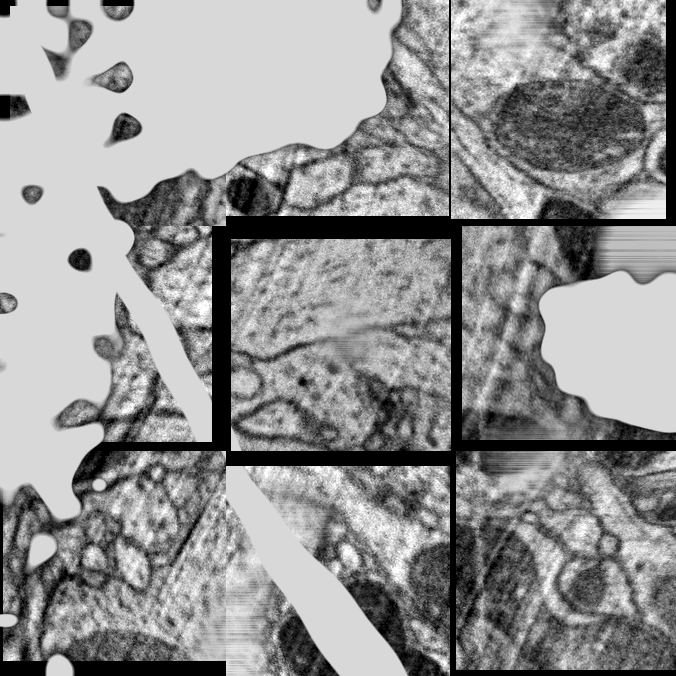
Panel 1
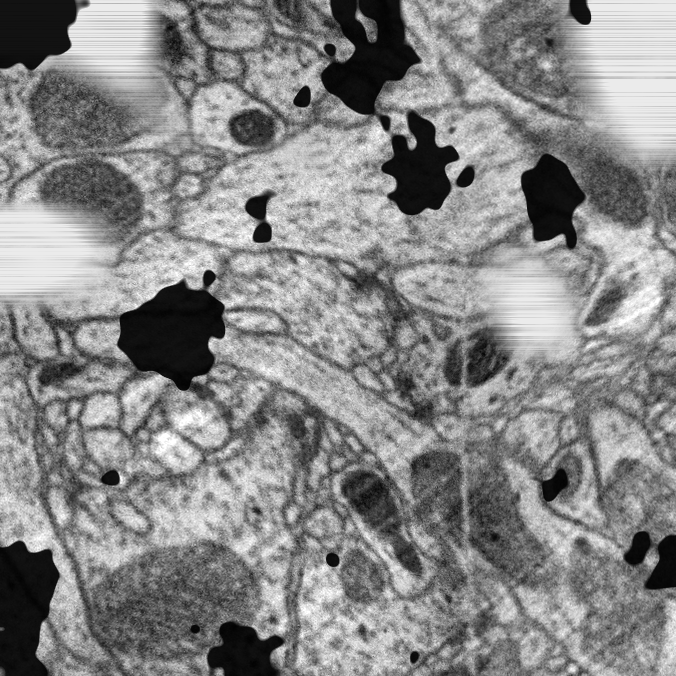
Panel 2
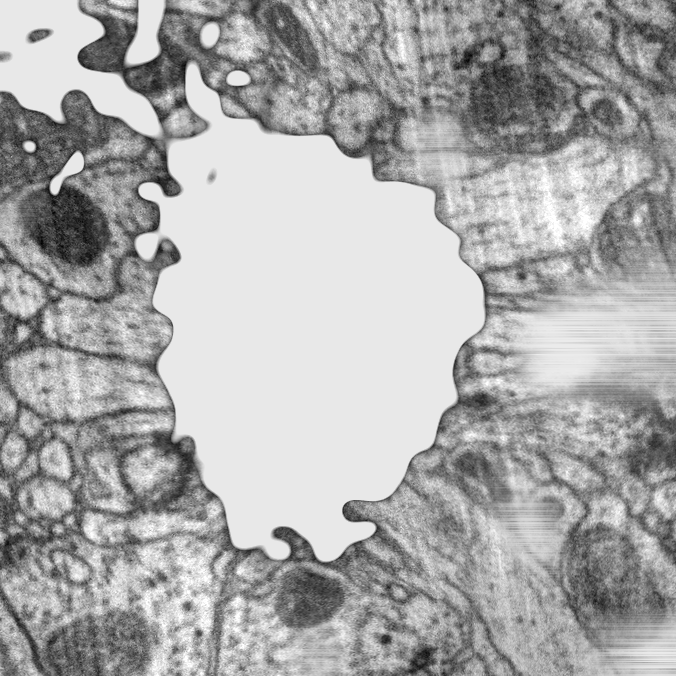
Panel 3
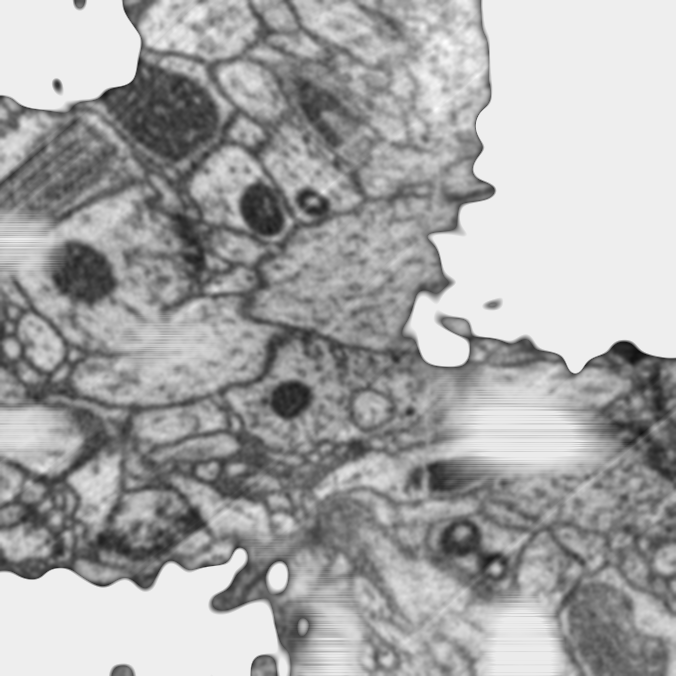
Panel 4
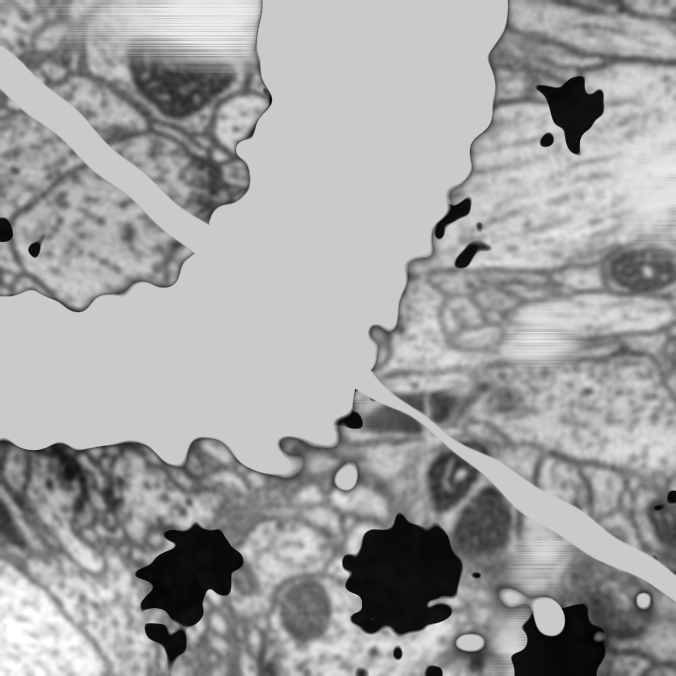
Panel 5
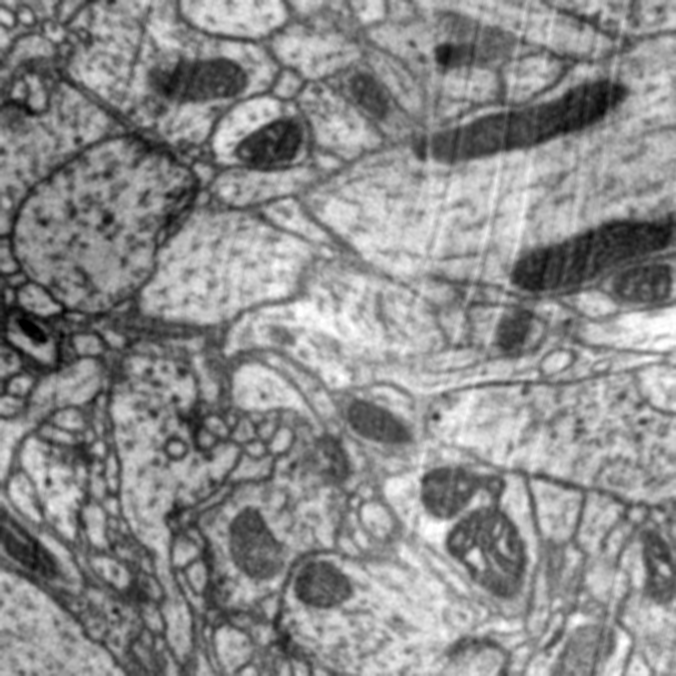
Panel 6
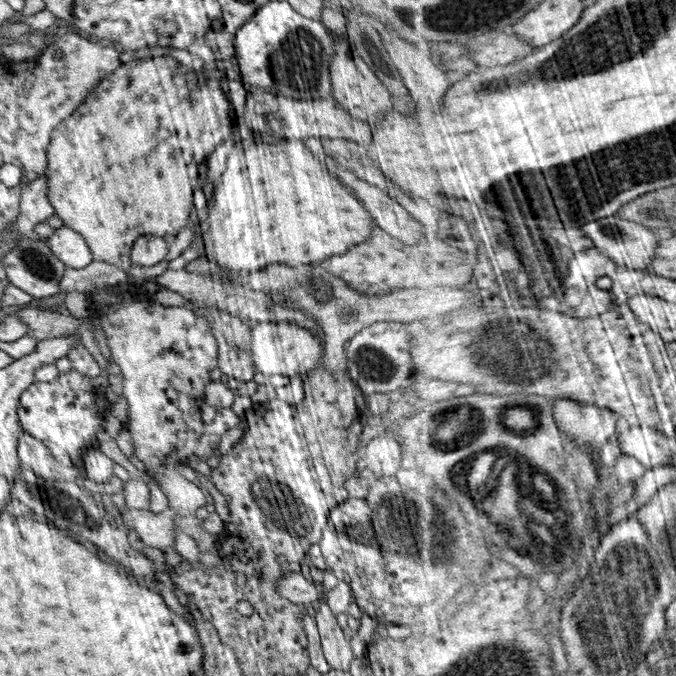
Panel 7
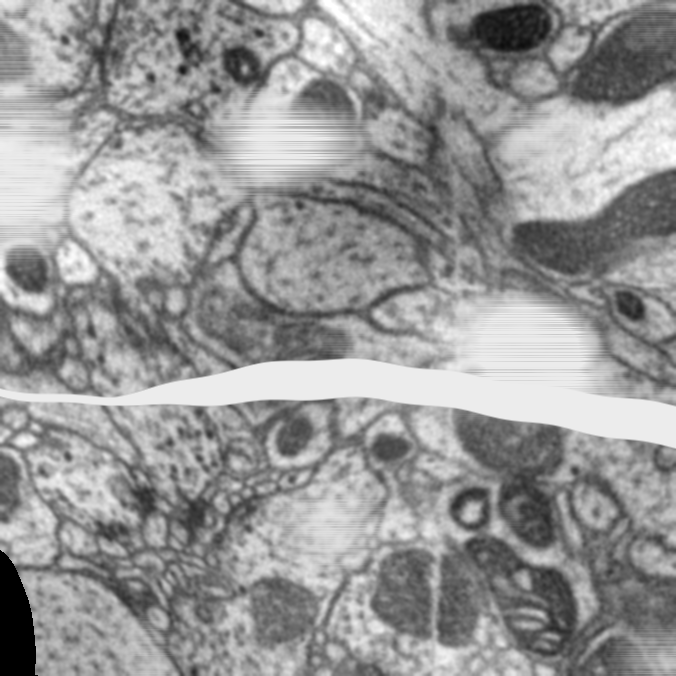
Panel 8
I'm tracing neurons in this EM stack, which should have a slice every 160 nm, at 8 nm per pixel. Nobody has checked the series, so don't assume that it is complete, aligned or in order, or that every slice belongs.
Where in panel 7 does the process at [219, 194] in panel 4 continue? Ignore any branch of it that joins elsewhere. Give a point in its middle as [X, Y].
[282, 49]

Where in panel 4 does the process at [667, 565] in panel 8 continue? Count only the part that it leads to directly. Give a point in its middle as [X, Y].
[593, 549]

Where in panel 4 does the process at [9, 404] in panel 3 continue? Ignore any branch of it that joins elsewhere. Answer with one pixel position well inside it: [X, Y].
[4, 481]

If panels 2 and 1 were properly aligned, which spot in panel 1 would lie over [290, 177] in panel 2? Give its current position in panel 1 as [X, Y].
[312, 262]

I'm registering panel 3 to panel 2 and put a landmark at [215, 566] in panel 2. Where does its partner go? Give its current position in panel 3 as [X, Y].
[139, 614]

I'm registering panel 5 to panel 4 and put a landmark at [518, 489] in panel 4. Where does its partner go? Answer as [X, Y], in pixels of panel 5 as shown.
[522, 411]

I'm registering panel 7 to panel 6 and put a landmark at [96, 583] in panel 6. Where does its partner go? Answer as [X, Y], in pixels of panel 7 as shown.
[100, 519]

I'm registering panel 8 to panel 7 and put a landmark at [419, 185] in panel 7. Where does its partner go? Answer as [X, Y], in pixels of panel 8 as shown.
[446, 223]

